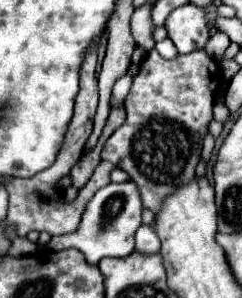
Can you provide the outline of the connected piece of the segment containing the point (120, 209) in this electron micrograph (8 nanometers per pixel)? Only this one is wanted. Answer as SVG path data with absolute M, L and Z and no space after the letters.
M134 181L108 183L88 203L78 231L74 231L70 235L52 237L48 247L52 251L74 247L74 249L82 251L86 261L92 265L96 265L104 257L126 257L134 251L134 233L142 225L142 209L144 209L144 205L140 201L140 191L136 189Z

